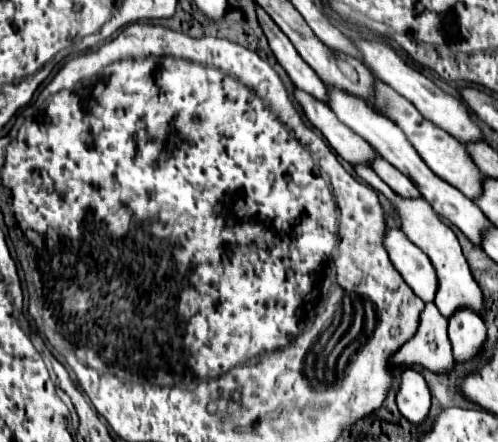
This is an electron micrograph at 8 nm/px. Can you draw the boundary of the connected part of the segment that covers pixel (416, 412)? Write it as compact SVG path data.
M414 369L400 371L400 389L396 393L400 413L414 425L422 423L430 409L430 391L424 377Z

